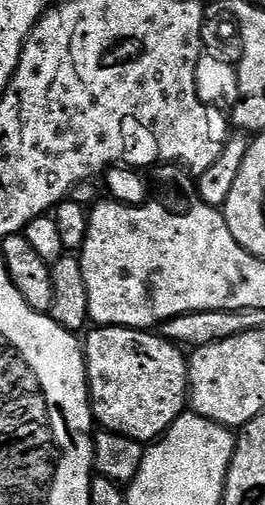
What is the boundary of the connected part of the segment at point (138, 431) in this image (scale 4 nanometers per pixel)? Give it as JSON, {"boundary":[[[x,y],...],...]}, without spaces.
{"boundary":[[[105,325],[92,328],[87,335],[87,341],[85,337],[82,347],[83,355],[87,359],[87,389],[91,393],[91,415],[94,424],[100,430],[125,435],[129,439],[144,443],[151,443],[162,437],[189,405],[188,358],[184,350],[172,341],[160,337],[158,332],[145,329]]]}

